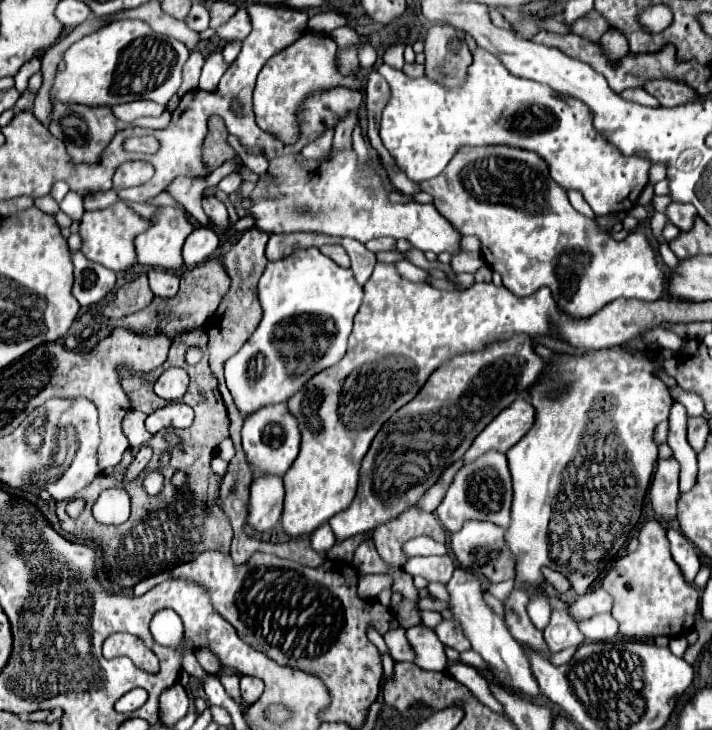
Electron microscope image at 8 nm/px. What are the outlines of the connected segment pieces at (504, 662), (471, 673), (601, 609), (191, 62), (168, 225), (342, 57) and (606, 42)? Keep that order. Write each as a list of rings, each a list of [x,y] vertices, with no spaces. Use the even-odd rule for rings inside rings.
[[[457,567],[451,581],[449,581],[449,585],[447,585],[447,591],[451,595],[449,603],[451,603],[451,613],[453,613],[455,621],[461,623],[465,635],[469,637],[469,641],[473,645],[473,651],[477,651],[491,665],[491,673],[503,685],[507,685],[507,687],[511,687],[511,689],[515,689],[523,695],[531,695],[531,697],[541,695],[537,679],[531,673],[531,667],[529,667],[529,661],[523,653],[521,643],[511,637],[511,633],[507,631],[507,627],[503,623],[503,617],[495,615],[485,605],[485,601],[481,597],[481,581],[477,579],[477,575],[473,575],[471,571],[467,571],[463,567]]]
[[[453,663],[453,665],[449,667],[449,673],[451,673],[459,683],[463,683],[465,687],[469,687],[469,689],[473,691],[473,695],[481,699],[483,705],[487,705],[487,707],[493,709],[493,711],[503,713],[501,703],[491,695],[489,687],[487,687],[487,681],[477,673],[475,667],[465,665],[465,663]]]
[[[601,587],[577,597],[577,601],[571,605],[571,613],[577,619],[589,619],[591,615],[599,615],[599,613],[609,613],[613,607],[613,597],[603,591]]]
[[[193,51],[183,67],[183,85],[179,89],[179,95],[185,95],[187,91],[193,91],[197,89],[197,83],[199,83],[199,73],[201,73],[201,67],[203,67],[203,55],[199,51]]]
[[[161,207],[153,217],[149,231],[137,235],[137,259],[141,265],[177,271],[183,267],[181,247],[193,227],[187,223],[187,213],[175,207]]]
[[[349,47],[349,49],[339,51],[337,61],[339,61],[339,67],[341,67],[341,71],[343,71],[345,75],[349,75],[349,73],[359,73],[359,71],[361,71],[359,61],[357,61],[357,49],[355,49],[355,47]]]
[[[609,29],[599,41],[599,47],[603,49],[603,55],[615,65],[615,63],[619,63],[619,59],[621,57],[625,57],[629,51],[629,47],[627,47],[627,39],[619,33],[619,31],[615,31],[615,29]]]

